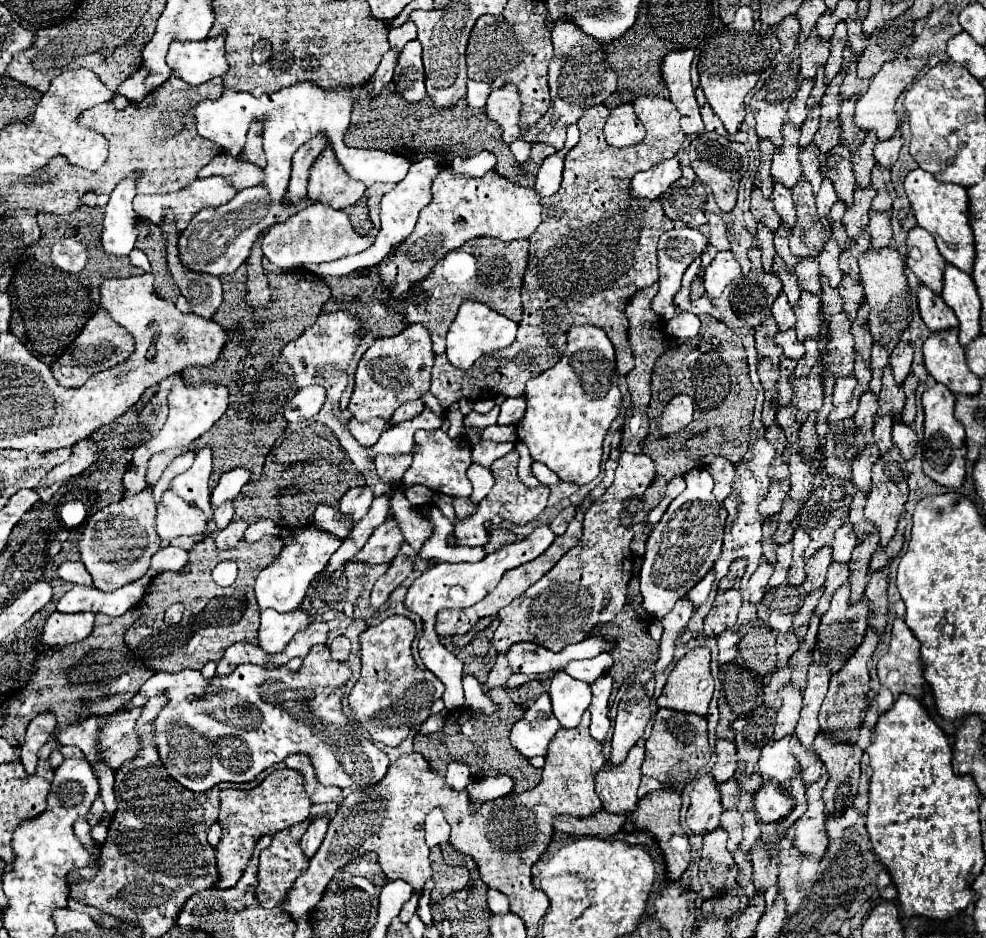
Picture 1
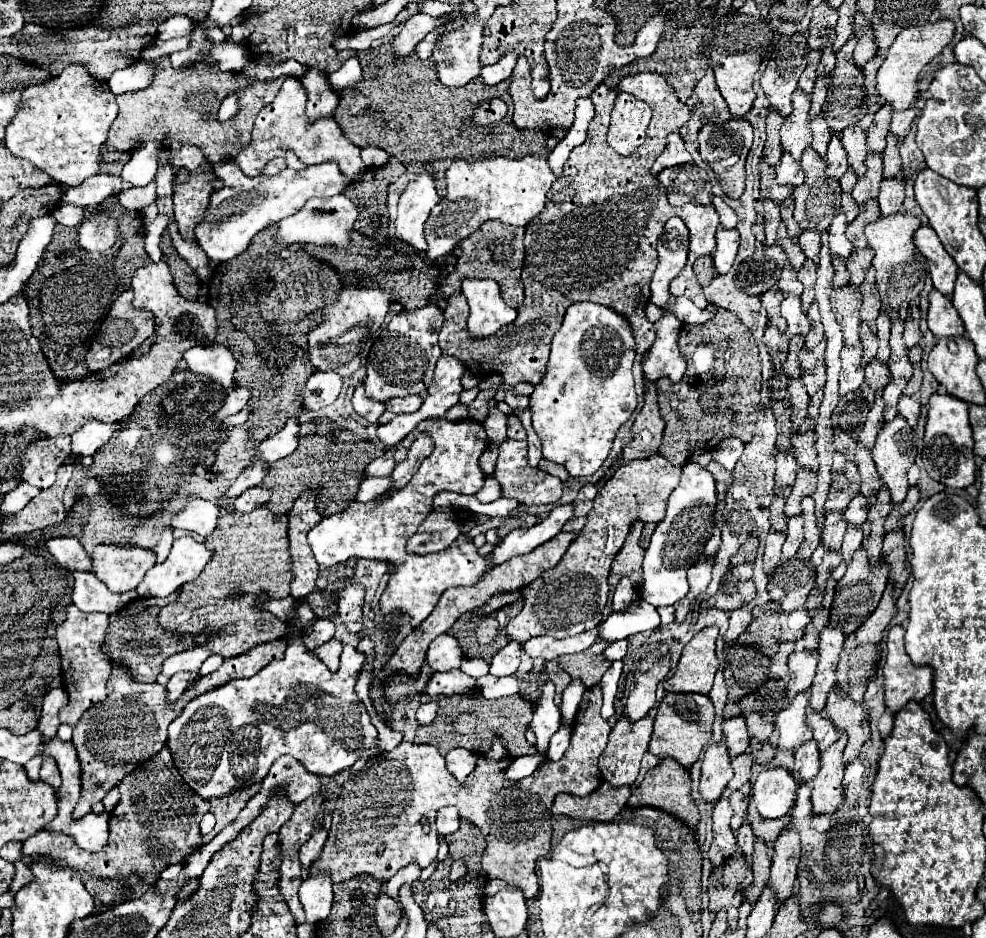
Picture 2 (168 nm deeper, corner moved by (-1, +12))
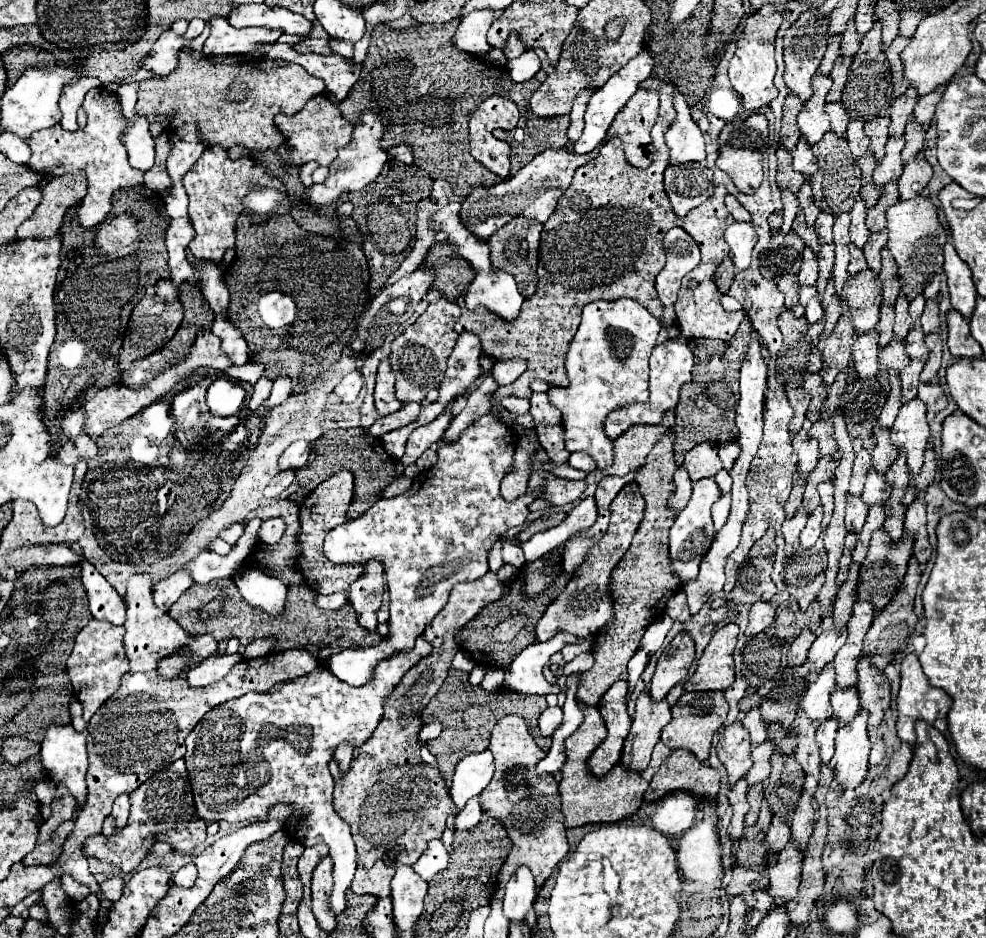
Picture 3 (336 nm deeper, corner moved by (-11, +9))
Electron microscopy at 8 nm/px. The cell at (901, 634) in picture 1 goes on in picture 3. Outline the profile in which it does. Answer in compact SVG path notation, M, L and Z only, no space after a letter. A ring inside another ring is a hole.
M915 653L907 655L901 663L901 689L897 695L897 711L899 711L899 721L897 721L897 733L901 737L901 741L915 745L915 721L925 721L925 723L935 723L935 719L945 717L949 713L953 705L953 699L943 691L943 689L935 689L929 685L921 663L917 659Z

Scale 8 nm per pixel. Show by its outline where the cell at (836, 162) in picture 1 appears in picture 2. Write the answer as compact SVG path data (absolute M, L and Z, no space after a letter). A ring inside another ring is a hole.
M857 124L845 128L841 134L841 144L843 150L847 152L849 158L849 168L861 178L865 174L865 156L867 156L867 146L865 146L865 130L861 130Z

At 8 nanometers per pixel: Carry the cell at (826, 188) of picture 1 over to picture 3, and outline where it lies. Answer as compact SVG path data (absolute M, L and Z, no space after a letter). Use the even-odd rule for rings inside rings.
M851 121L849 123L847 139L849 139L849 147L851 147L855 157L861 157L869 149L869 141L867 141L867 135L863 131L863 121Z

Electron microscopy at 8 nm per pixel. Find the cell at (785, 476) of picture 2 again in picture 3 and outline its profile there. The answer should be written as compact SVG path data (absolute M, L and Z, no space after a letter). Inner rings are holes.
M807 419L801 427L801 431L793 437L793 447L795 451L799 453L799 471L805 471L805 473L811 473L817 465L817 459L819 459L819 449L817 449L817 441L815 437L809 437L807 431L813 423Z

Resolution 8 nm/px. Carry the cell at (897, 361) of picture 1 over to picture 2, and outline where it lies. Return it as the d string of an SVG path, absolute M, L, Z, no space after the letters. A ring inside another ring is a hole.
M919 318L917 320L907 320L907 328L905 328L905 334L903 334L907 348L913 348L921 340L919 321Z

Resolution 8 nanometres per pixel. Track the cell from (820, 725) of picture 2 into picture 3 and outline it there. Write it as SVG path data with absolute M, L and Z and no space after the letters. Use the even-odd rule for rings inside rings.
M853 685L851 689L837 689L831 695L831 705L833 705L833 713L839 719L839 723L851 721L851 717L855 717L857 709L859 709L857 687Z

